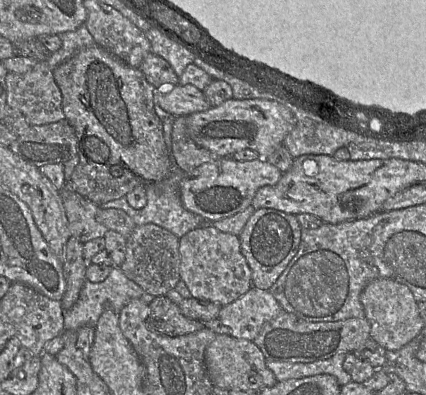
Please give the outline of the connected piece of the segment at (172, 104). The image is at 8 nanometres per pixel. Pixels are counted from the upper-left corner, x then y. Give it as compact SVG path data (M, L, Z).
M164 84L156 89L155 102L175 117L187 117L211 108L204 93L193 85Z

